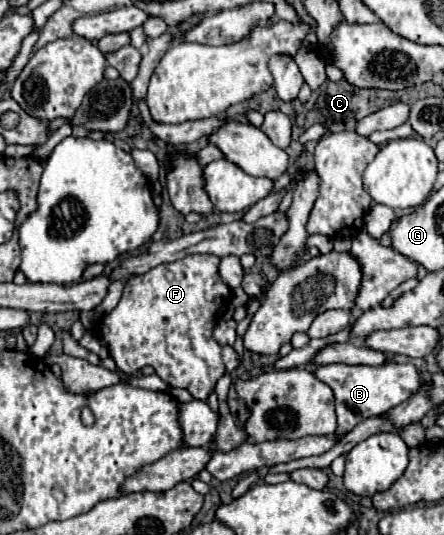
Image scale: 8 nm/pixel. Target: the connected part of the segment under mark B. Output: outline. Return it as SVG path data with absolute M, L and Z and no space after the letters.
M331 363L317 367L315 375L321 383L329 385L333 391L335 413L337 413L337 429L333 435L337 435L337 441L357 423L397 407L419 389L419 371L411 363L385 363L379 367Z

